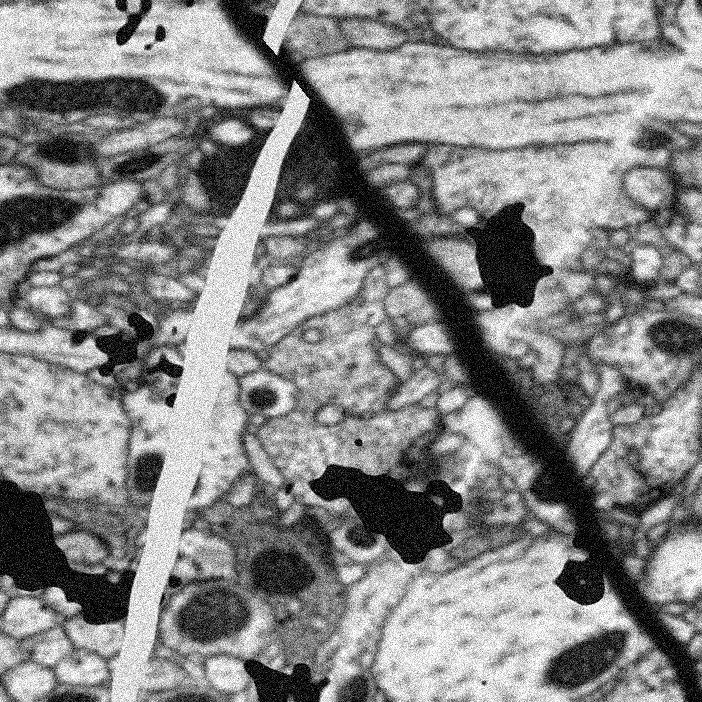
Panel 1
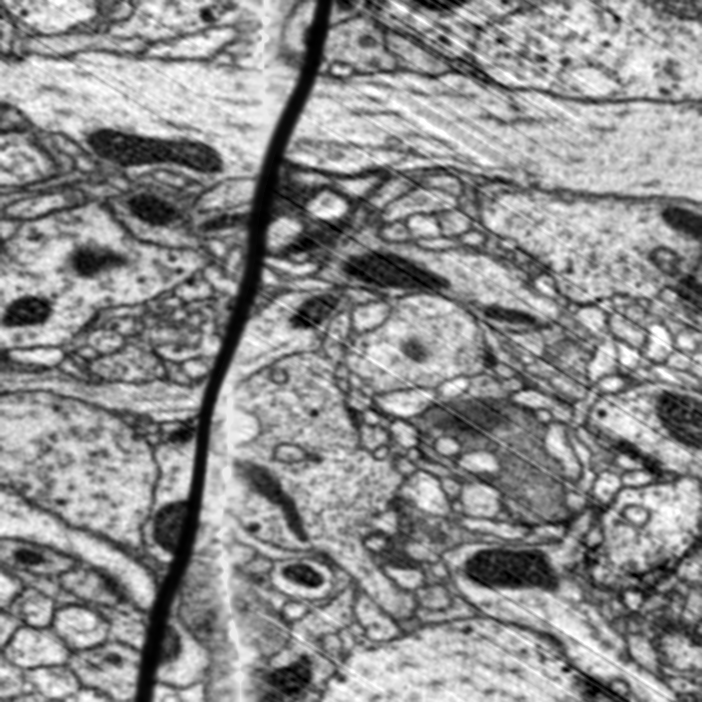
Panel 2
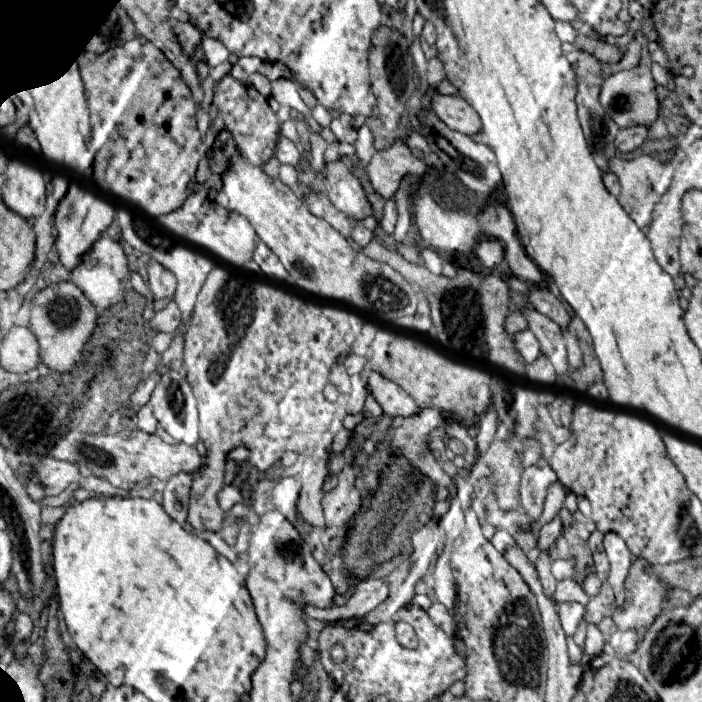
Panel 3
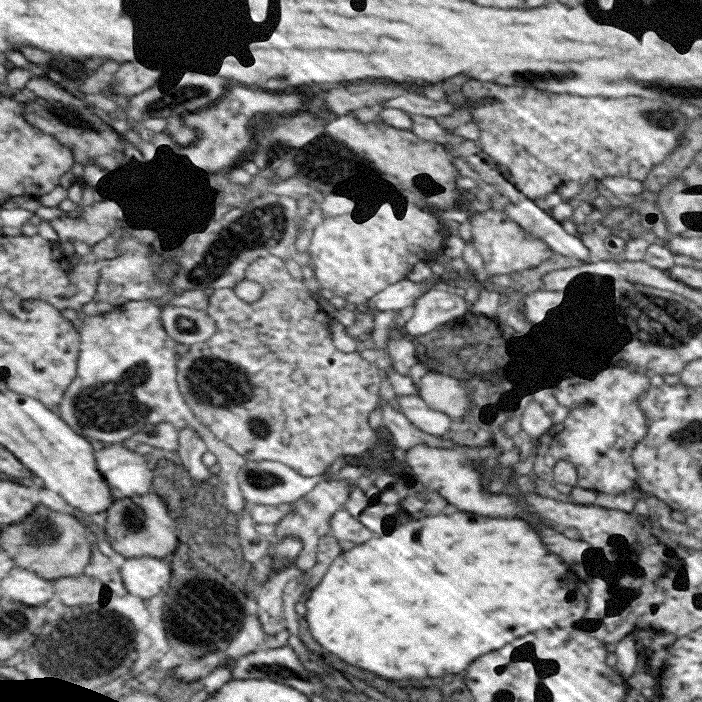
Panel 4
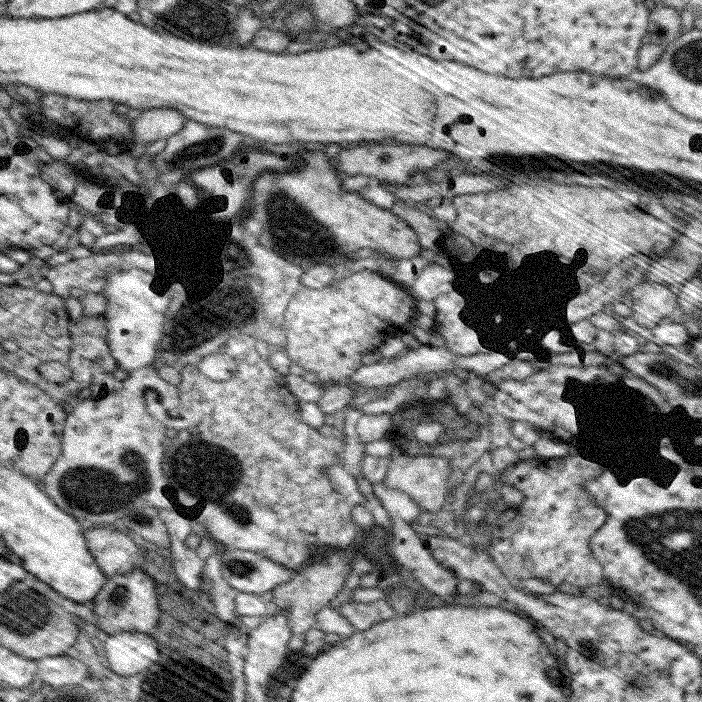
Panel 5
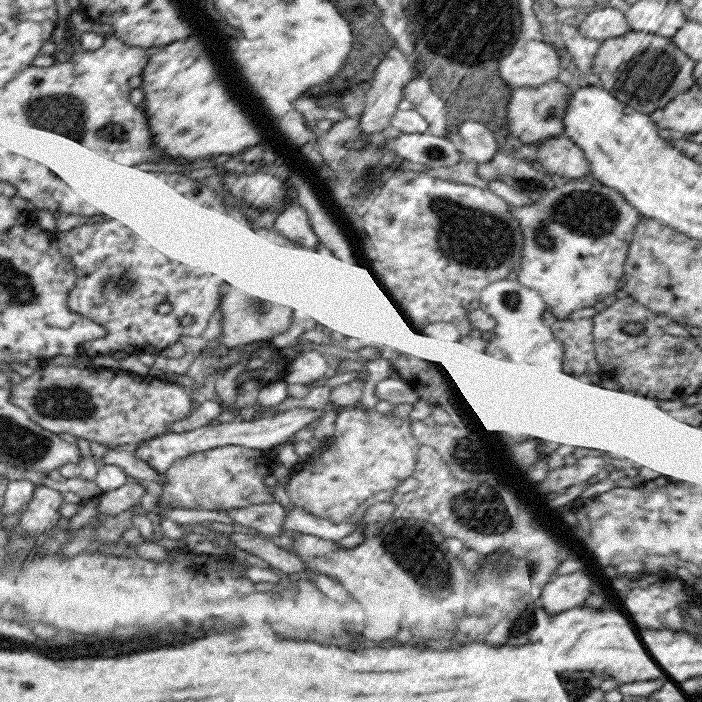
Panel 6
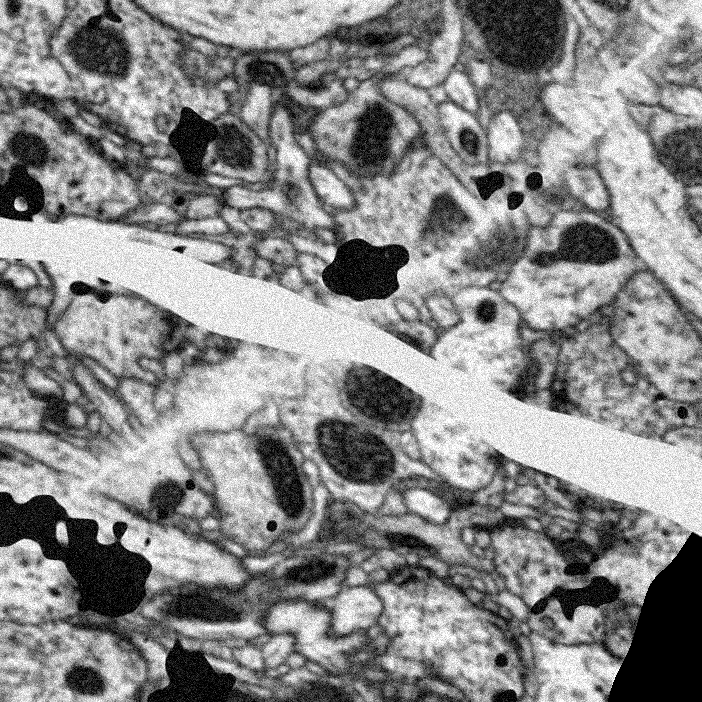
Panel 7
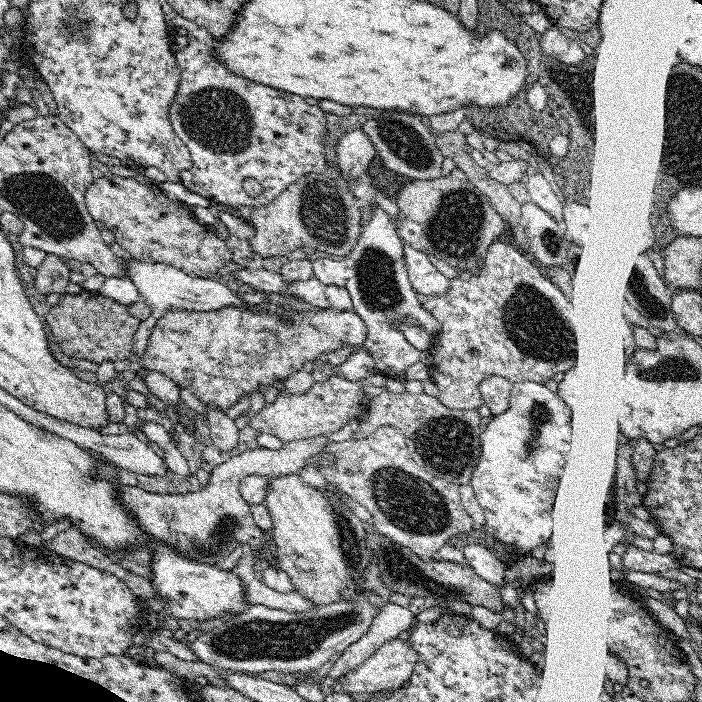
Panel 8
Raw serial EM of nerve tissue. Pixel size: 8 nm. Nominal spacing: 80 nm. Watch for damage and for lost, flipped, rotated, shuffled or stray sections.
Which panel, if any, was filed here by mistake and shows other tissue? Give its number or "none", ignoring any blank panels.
none

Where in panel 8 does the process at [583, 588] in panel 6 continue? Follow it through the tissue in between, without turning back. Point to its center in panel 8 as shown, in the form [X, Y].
[392, 665]

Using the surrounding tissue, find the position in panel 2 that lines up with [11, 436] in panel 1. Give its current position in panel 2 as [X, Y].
[35, 470]

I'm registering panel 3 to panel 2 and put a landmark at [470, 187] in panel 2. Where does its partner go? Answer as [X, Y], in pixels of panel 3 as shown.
[581, 360]

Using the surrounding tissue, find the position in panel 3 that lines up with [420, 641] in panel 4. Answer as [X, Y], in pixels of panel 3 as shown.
[115, 620]

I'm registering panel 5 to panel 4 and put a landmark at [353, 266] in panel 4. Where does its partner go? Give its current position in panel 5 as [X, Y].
[324, 344]

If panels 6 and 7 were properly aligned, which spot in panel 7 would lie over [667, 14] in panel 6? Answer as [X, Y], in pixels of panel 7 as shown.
[698, 105]

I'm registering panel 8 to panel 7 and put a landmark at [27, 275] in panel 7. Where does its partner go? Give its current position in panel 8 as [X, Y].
[123, 289]

